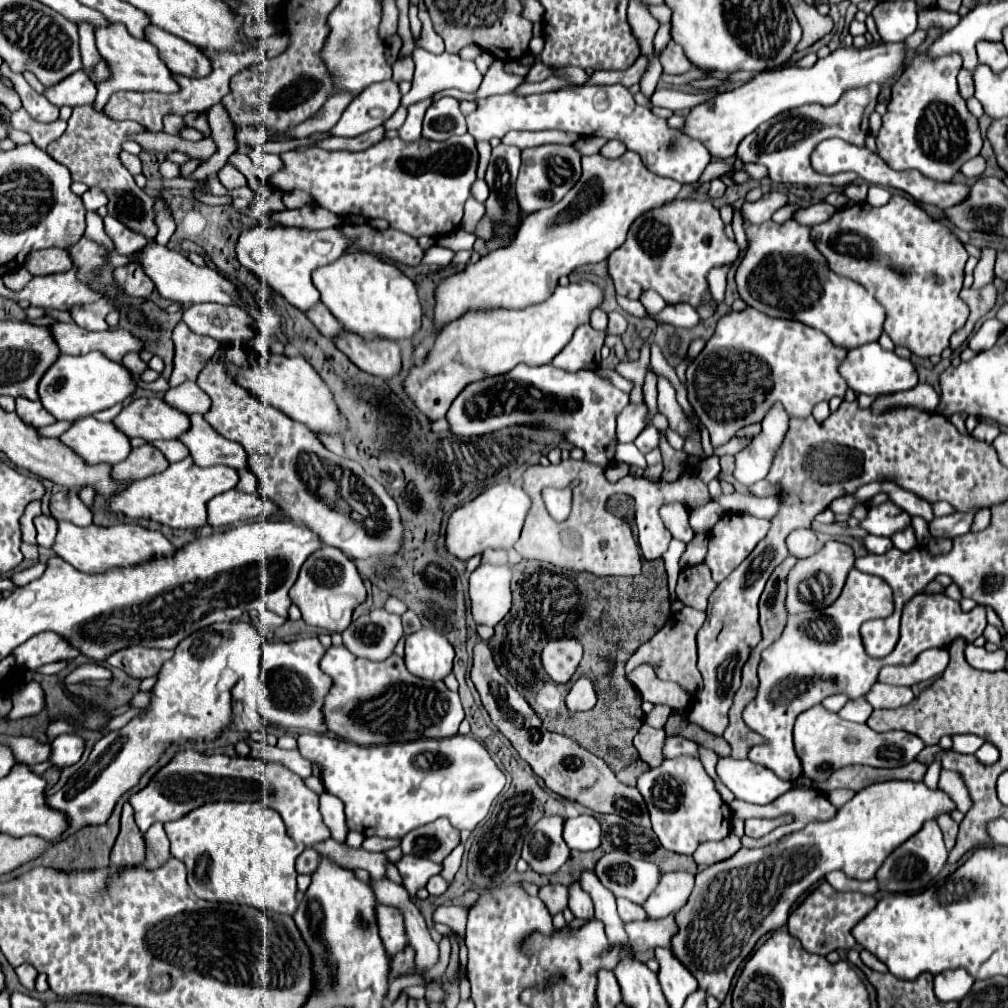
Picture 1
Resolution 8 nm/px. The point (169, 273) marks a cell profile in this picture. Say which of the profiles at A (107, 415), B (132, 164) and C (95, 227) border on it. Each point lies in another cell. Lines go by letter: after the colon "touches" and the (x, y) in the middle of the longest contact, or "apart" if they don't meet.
A: apart
B: apart
C: apart

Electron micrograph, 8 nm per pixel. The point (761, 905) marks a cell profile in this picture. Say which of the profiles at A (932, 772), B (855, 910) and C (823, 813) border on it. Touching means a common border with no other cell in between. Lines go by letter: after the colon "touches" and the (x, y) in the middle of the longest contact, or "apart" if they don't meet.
A: touches (928, 786)
B: touches (787, 918)
C: touches (791, 833)

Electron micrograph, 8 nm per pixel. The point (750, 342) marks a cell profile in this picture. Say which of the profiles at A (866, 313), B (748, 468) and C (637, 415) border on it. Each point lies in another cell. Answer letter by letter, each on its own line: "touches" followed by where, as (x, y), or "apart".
A: touches (801, 322)
B: touches (772, 406)
C: apart

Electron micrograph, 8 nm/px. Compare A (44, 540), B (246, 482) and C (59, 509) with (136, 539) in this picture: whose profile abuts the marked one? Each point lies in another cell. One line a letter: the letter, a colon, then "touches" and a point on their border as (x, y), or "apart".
A: touches (55, 535)
B: apart
C: touches (74, 523)

